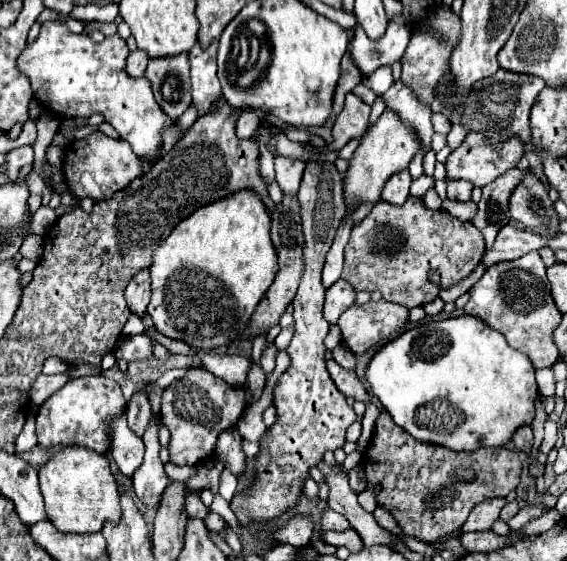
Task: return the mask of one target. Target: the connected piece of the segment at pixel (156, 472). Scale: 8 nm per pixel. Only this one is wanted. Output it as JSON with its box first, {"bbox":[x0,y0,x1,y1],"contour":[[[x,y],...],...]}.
{"bbox":[132,414,168,506],"contour":[[[152,414],[150,426],[146,426],[146,434],[142,436],[142,442],[146,446],[144,462],[142,466],[132,474],[134,482],[134,494],[146,504],[156,506],[158,496],[168,486],[168,476],[164,472],[164,464],[160,462],[160,442],[158,442],[158,428],[160,428],[160,414]]]}

